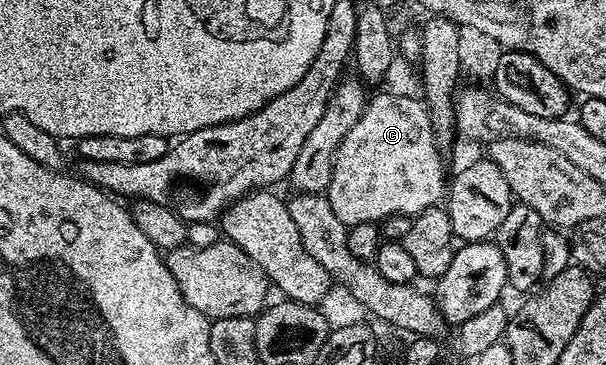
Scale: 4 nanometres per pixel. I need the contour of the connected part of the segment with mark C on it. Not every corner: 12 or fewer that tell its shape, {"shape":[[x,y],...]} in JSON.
{"shape":[[369,100],[325,197],[346,228],[447,194],[425,102]]}

